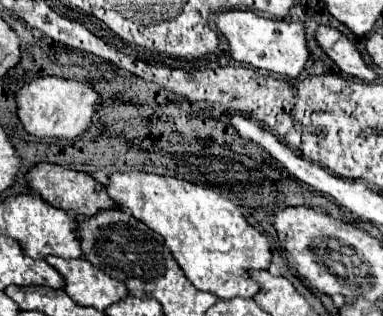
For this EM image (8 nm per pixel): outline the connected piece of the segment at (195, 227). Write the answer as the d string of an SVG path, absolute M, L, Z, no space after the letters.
M146 171L112 173L106 193L118 207L130 209L138 221L164 237L174 261L196 289L214 293L220 299L252 297L258 291L258 285L246 271L268 269L270 245L262 233L246 223L240 208L224 195L210 195L208 187Z

